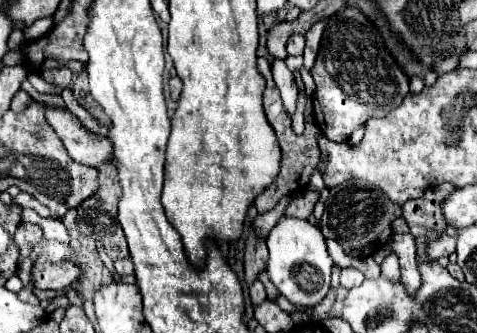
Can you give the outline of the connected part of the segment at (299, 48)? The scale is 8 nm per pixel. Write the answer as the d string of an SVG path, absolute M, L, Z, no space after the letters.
M299 34L291 36L289 42L287 42L287 54L289 56L301 56L303 54L303 46L305 46L305 38L303 36L299 36Z

